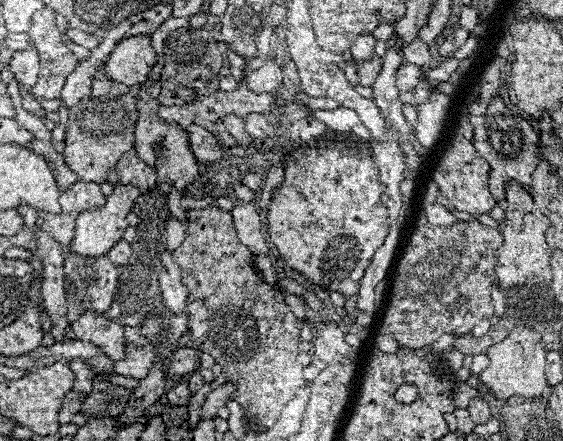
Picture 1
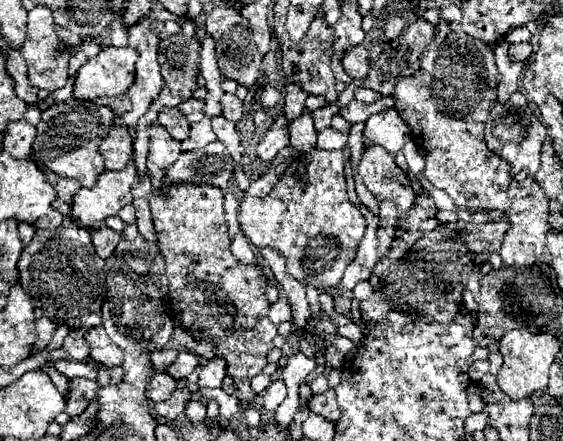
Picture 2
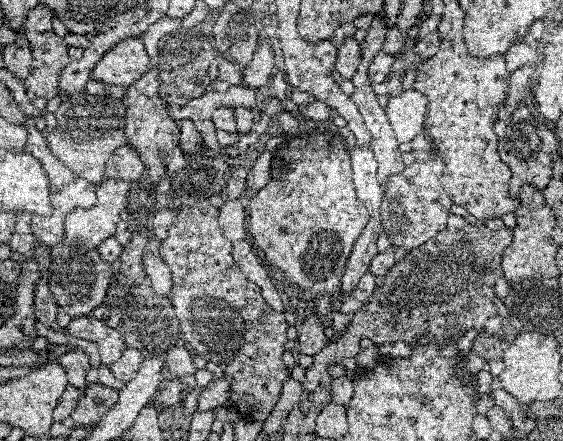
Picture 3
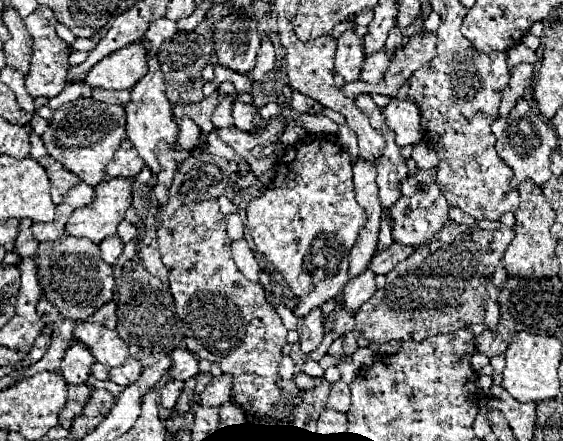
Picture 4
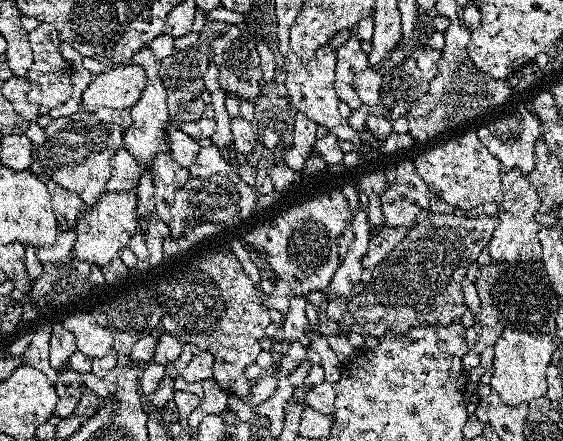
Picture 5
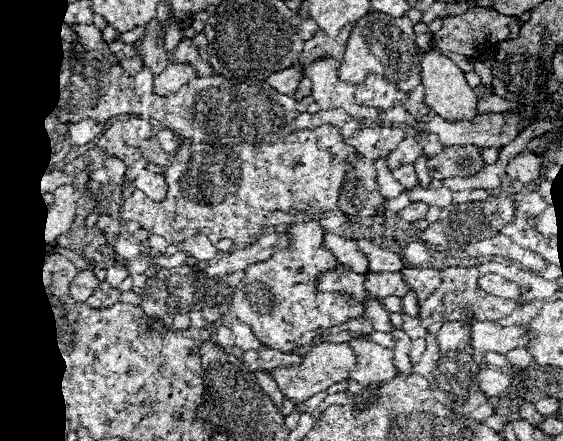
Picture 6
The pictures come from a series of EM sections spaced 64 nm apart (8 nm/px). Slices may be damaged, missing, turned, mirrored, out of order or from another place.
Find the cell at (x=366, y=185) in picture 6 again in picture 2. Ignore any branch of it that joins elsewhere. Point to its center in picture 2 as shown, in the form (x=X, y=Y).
(x=210, y=165)

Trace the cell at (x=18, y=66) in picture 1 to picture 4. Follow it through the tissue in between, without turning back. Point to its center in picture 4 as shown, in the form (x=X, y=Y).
(x=18, y=50)

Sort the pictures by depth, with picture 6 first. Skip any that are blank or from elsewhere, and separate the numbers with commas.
6, 2, 5, 4, 3, 1

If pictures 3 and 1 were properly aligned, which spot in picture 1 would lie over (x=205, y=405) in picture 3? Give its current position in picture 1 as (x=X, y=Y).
(x=212, y=408)

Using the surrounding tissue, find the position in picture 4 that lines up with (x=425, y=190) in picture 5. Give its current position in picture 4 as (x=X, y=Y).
(x=442, y=203)

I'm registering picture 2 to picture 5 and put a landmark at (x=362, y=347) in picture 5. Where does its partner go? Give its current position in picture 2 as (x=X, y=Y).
(x=367, y=346)

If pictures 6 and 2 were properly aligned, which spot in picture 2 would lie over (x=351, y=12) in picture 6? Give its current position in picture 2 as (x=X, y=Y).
(x=32, y=178)

